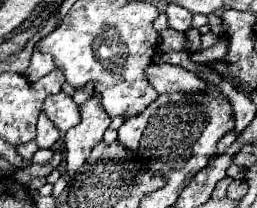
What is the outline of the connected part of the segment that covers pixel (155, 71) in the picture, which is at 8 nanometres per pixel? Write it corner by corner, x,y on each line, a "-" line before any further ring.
152,63
152,67
148,67
148,81
158,93
196,93
208,89
204,79
170,63

